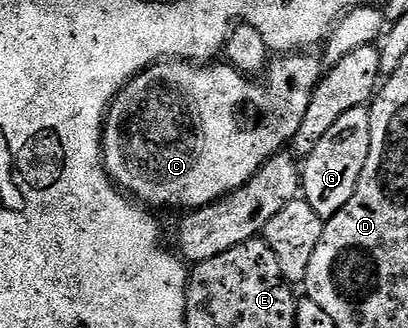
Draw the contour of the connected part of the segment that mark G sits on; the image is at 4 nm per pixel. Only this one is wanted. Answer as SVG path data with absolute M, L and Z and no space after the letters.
M367 107L355 108L342 114L332 129L314 146L314 150L302 164L302 196L303 199L318 210L325 218L338 214L350 198L354 198L358 178L362 178L362 170L366 166L366 158L370 158L371 111Z

